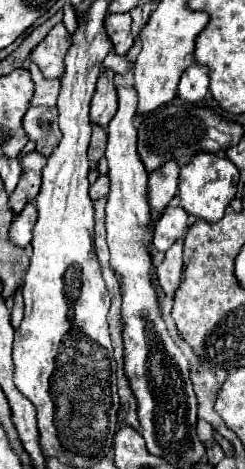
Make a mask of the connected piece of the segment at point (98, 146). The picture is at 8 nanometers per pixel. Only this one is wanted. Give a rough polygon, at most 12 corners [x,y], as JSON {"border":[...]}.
{"border":[[92,123],[92,141],[88,147],[90,169],[106,149],[106,131]]}

